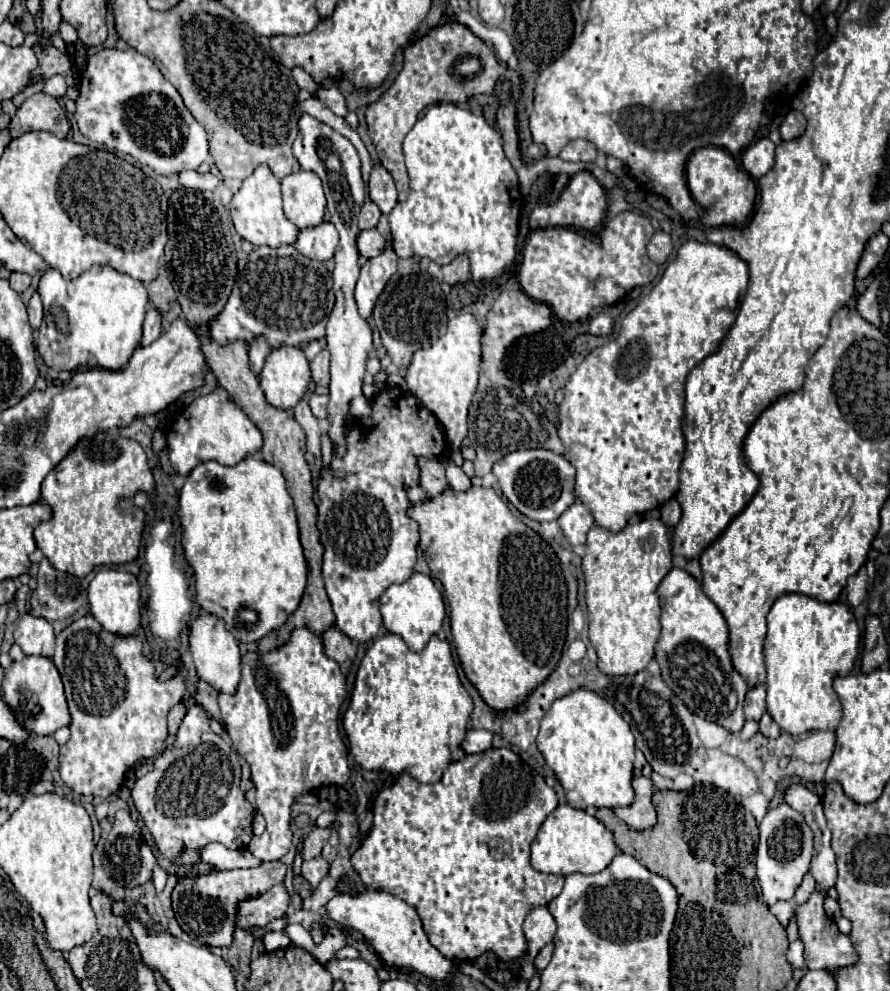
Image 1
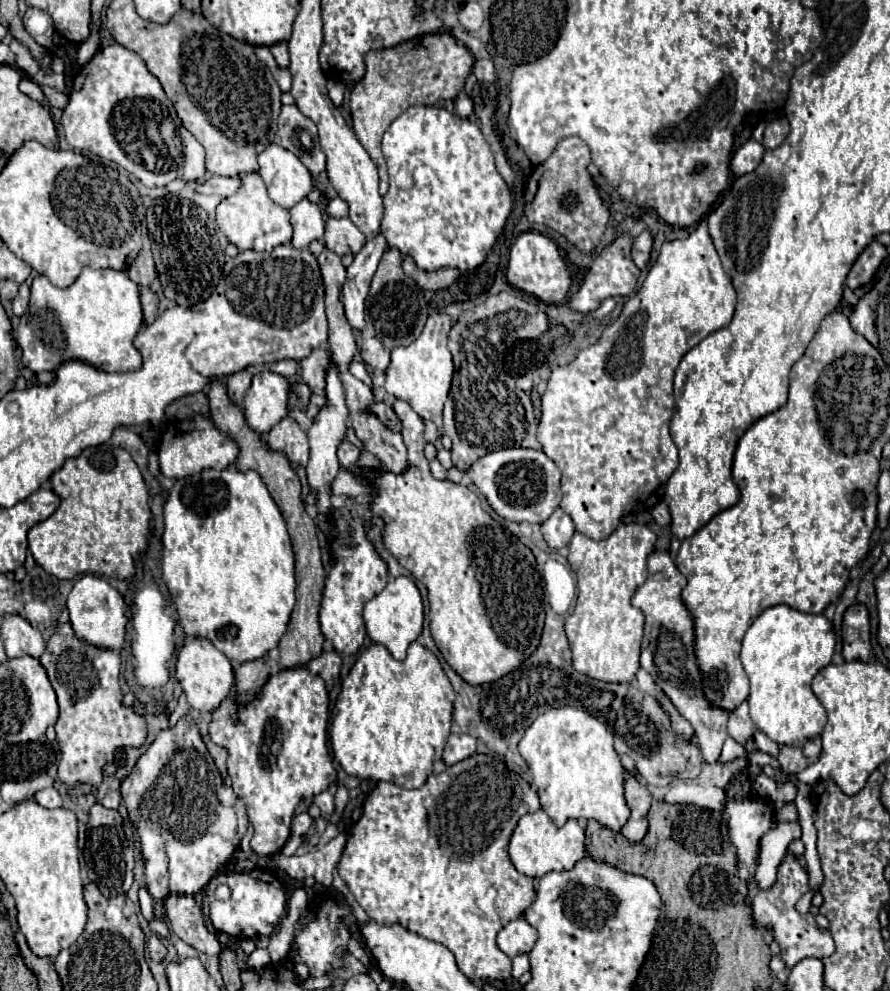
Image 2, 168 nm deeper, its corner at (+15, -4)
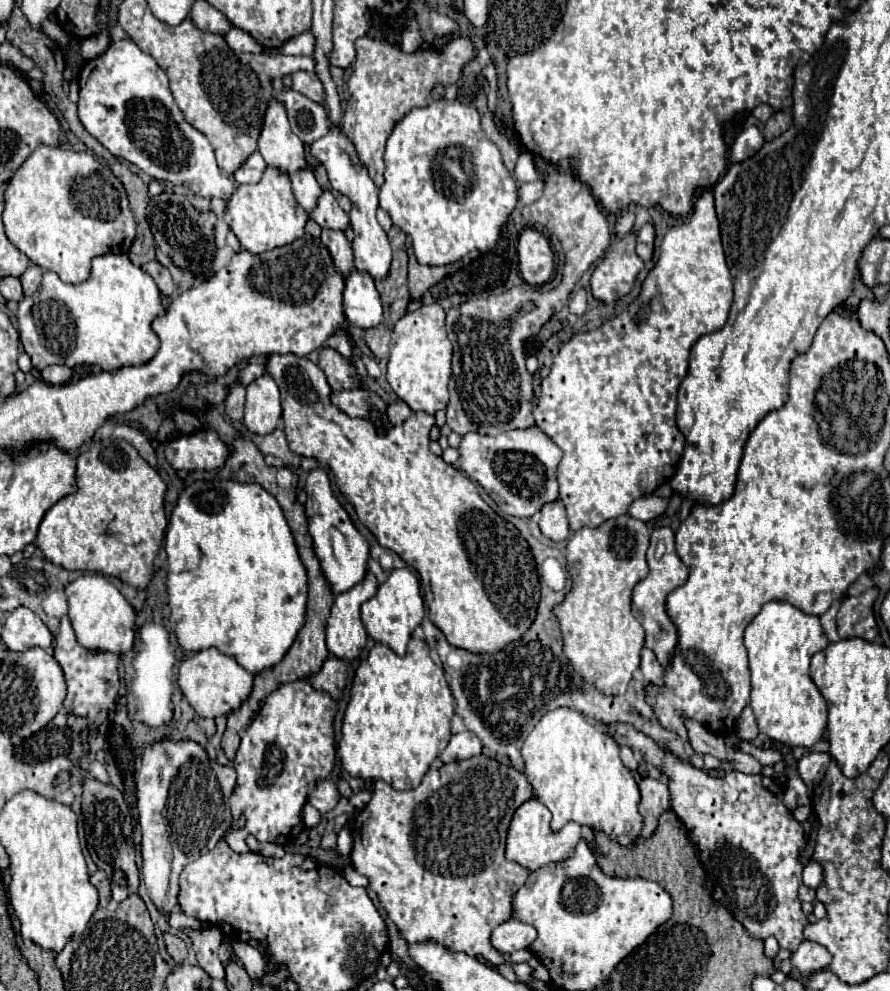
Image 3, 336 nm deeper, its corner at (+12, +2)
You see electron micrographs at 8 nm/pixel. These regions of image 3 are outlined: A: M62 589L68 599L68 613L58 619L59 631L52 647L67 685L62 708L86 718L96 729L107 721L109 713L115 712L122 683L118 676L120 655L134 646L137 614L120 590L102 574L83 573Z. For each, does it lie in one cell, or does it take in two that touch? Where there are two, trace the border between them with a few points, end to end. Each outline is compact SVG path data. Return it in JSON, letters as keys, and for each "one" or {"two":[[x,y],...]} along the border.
{"A":{"two":[[67,614],[71,628],[80,644],[88,649],[111,651],[119,656]]}}

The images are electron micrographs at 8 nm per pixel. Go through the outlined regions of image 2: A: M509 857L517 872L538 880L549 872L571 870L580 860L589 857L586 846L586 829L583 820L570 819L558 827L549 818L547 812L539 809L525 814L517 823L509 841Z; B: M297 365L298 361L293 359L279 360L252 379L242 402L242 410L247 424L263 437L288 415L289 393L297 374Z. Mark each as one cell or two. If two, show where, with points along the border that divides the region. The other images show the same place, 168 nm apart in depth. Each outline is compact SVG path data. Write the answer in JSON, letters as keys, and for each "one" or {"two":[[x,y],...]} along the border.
{"A":"one","B":{"two":[[268,368],[286,376],[292,382]]}}

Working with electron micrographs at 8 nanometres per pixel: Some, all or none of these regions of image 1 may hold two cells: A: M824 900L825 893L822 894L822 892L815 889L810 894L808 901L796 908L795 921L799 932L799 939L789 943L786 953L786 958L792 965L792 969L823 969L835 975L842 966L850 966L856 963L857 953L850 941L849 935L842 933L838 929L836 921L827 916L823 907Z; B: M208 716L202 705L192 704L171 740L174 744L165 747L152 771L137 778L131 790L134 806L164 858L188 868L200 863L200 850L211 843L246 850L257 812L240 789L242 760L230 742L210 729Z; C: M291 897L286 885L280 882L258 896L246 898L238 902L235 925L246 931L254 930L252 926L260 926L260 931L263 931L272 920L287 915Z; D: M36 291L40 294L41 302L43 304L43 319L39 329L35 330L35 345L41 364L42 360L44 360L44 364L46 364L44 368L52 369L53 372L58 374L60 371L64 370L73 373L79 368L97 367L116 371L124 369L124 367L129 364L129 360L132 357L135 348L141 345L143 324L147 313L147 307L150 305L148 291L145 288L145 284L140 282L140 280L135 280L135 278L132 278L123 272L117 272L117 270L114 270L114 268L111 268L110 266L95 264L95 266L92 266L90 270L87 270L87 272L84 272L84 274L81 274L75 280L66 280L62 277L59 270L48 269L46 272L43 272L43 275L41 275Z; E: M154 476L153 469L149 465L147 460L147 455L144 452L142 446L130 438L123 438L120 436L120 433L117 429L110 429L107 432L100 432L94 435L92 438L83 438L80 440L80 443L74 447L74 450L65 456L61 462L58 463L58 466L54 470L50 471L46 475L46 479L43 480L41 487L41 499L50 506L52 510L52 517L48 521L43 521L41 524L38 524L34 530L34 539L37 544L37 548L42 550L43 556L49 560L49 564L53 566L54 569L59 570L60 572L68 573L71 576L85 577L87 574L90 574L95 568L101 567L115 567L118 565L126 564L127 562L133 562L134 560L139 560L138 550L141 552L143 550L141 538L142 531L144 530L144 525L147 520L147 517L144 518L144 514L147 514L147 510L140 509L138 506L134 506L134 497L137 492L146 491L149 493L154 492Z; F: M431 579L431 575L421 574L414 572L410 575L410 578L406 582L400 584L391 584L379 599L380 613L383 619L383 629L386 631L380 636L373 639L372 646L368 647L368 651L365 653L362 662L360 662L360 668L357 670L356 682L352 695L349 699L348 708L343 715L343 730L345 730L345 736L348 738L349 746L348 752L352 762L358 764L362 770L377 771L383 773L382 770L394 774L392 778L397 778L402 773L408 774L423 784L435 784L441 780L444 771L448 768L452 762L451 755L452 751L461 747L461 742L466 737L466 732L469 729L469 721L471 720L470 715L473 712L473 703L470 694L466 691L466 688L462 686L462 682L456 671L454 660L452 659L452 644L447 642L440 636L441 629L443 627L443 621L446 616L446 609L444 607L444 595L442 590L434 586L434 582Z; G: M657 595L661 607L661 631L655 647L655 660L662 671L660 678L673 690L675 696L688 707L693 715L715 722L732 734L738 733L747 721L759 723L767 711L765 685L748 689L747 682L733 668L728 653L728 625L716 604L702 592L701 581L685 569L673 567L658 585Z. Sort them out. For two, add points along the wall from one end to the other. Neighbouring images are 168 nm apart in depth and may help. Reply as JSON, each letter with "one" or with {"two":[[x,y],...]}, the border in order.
{"A":{"two":[[799,939],[803,944],[802,955],[807,968]]},"B":"one","C":"one","D":"one","E":"one","F":{"two":[[386,632],[395,633],[413,651],[420,651],[433,635],[439,634]]},"G":{"two":[[748,689],[742,706],[744,717],[747,720]]}}

